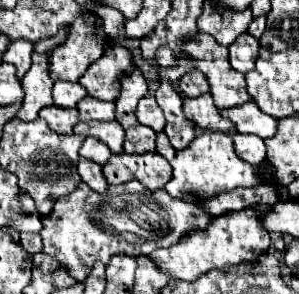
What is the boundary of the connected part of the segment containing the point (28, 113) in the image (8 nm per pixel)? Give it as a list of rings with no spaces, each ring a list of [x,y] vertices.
[[[61,29],[61,35],[57,35],[57,39],[45,39],[35,45],[33,65],[27,71],[27,75],[21,79],[25,97],[23,97],[21,109],[17,111],[17,119],[35,121],[39,109],[53,105],[53,97],[51,97],[53,79],[47,73],[47,53],[53,51],[53,47],[57,47],[57,43],[65,39],[65,35],[67,35],[67,29]]]

